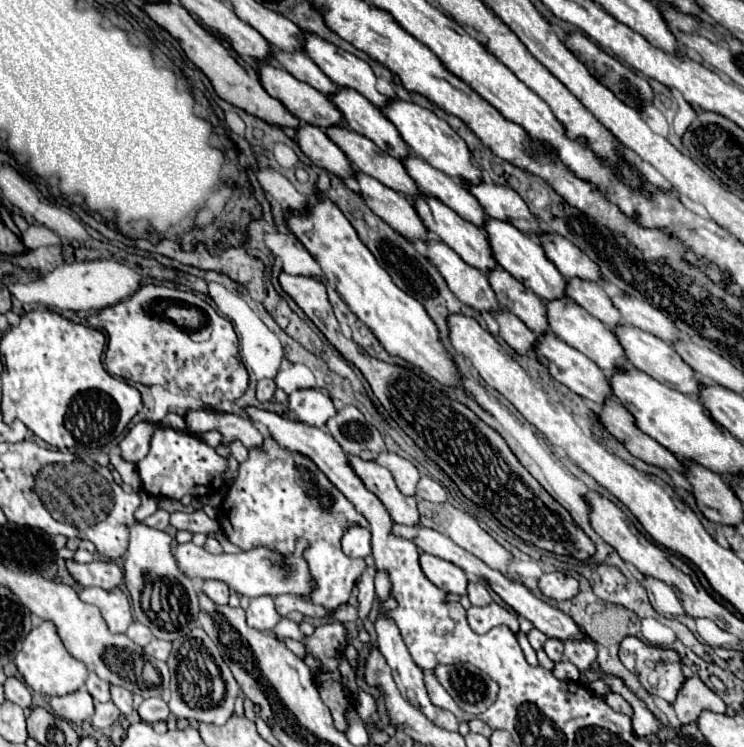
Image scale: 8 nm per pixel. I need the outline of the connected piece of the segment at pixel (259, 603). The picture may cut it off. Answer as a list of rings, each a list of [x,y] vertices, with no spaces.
[[[270,595],[254,597],[250,601],[250,607],[246,609],[246,619],[248,619],[248,625],[258,631],[272,629],[280,621],[280,615],[276,613],[276,607],[274,607],[274,597]]]

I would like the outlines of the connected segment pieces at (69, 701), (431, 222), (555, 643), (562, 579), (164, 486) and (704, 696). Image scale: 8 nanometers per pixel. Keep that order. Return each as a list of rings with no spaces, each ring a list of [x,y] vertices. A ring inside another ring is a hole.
[[[78,689],[62,697],[48,697],[48,703],[58,717],[68,719],[72,723],[90,721],[90,717],[94,715],[92,695],[86,689]]]
[[[420,195],[414,203],[416,203],[416,211],[420,211],[420,219],[424,219],[424,225],[428,227],[428,231],[434,233],[450,249],[454,249],[468,265],[472,265],[472,267],[476,267],[480,271],[486,271],[486,273],[490,273],[490,271],[494,271],[498,267],[498,261],[494,259],[488,237],[480,227],[468,223],[466,219],[456,215],[450,207],[446,207],[444,203],[440,203],[438,199],[434,199],[430,195]]]
[[[546,639],[546,643],[544,643],[544,647],[542,647],[544,651],[546,651],[546,655],[552,659],[552,661],[560,661],[562,659],[562,641],[560,639]]]
[[[556,571],[556,573],[546,573],[540,577],[540,589],[550,599],[566,601],[566,599],[572,599],[578,595],[580,583],[572,575]]]
[[[158,427],[152,435],[150,453],[140,463],[136,463],[144,491],[152,497],[170,497],[170,499],[182,499],[182,495],[186,493],[208,495],[212,489],[222,485],[226,465],[228,465],[226,459],[220,457],[198,435],[182,433],[172,427]],[[216,473],[218,473],[218,483],[216,483]]]
[[[690,677],[688,683],[684,683],[684,687],[680,689],[680,695],[672,707],[674,707],[680,723],[696,723],[702,711],[728,715],[726,703],[714,691],[710,691],[700,681],[700,677]]]

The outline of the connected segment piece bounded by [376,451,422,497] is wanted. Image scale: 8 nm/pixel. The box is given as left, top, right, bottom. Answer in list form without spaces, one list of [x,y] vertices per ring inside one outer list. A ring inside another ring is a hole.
[[[388,451],[380,453],[380,455],[376,457],[376,463],[384,465],[386,469],[390,469],[390,473],[392,473],[394,479],[396,479],[398,489],[400,489],[404,495],[410,495],[410,497],[416,495],[416,485],[418,485],[418,481],[420,481],[422,475],[420,475],[420,471],[416,469],[414,463],[410,463],[408,459],[400,457],[400,455],[396,455],[396,453],[388,453]]]

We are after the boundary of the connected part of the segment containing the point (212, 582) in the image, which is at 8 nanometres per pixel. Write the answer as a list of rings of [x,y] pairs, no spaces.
[[[208,579],[202,583],[202,591],[218,605],[226,605],[228,603],[228,585],[224,581],[216,581],[216,579]]]

